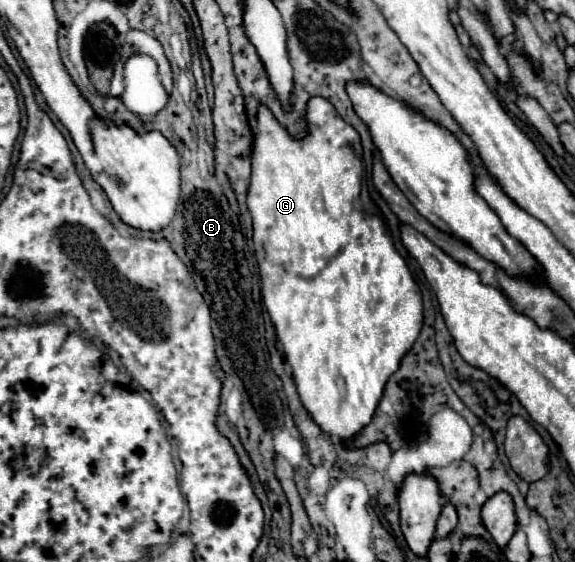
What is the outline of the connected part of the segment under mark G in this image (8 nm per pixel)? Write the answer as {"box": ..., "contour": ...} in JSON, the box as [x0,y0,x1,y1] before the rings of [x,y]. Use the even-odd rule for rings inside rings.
{"box":[248,97,422,441],"contour":[[[322,97],[310,99],[306,117],[308,117],[310,133],[302,141],[294,141],[284,131],[284,127],[272,117],[272,113],[266,107],[258,109],[256,131],[254,131],[254,151],[252,151],[252,183],[248,189],[248,209],[252,215],[252,227],[254,227],[252,241],[254,241],[255,256],[261,279],[262,301],[264,301],[264,305],[270,313],[270,319],[274,323],[276,337],[282,343],[284,357],[286,357],[288,365],[292,367],[292,377],[294,377],[302,405],[306,407],[306,411],[310,413],[314,423],[318,423],[318,427],[322,427],[324,435],[338,437],[340,441],[354,441],[362,433],[362,429],[372,421],[374,411],[382,399],[382,391],[384,391],[386,381],[390,379],[392,373],[398,371],[402,357],[412,349],[412,345],[422,329],[422,295],[420,295],[420,289],[418,289],[416,281],[412,279],[404,259],[394,249],[394,243],[390,239],[390,233],[388,233],[382,217],[368,215],[360,207],[358,197],[360,197],[360,181],[362,181],[362,159],[360,159],[362,149],[360,149],[358,133],[352,127],[348,127],[342,121],[342,117],[336,113],[336,109]]]}

